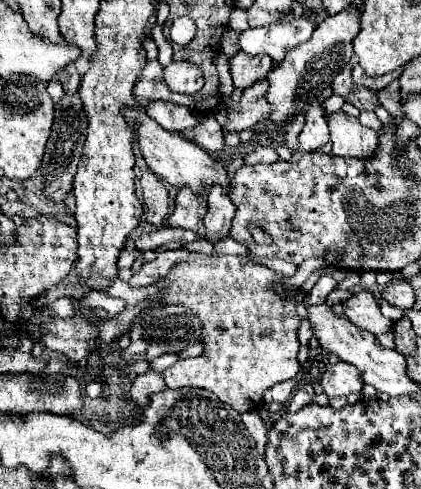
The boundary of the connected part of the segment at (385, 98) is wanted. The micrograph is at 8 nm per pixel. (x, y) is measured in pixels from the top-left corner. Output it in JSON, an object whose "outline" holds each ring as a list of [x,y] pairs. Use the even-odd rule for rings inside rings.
{"outline":[[[392,81],[386,88],[378,93],[378,100],[385,107],[388,113],[395,119],[397,127],[400,127],[403,120],[403,113],[400,104],[399,81]]]}

